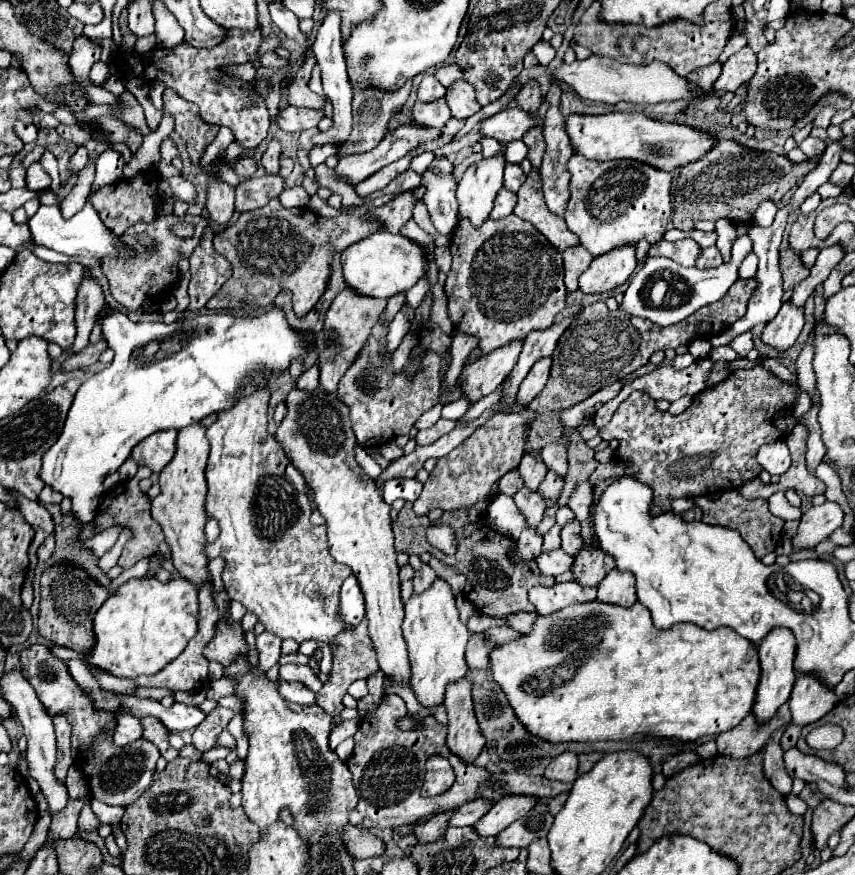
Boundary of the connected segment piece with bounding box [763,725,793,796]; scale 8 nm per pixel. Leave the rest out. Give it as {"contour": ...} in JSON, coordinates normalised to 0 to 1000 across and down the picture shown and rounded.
{"contour":[[[920,829],[908,834],[895,853],[895,864],[892,864],[892,885],[897,891],[904,896],[906,903],[911,903],[916,910],[925,905],[925,887],[920,885],[916,875],[916,857],[913,857],[913,842]]]}

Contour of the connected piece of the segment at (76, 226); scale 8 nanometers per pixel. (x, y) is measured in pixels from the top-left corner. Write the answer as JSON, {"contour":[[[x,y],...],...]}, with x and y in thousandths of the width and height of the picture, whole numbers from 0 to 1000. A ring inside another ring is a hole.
{"contour":[[[104,230],[101,231],[99,238],[95,242],[90,242],[85,249],[74,251],[71,242],[67,235],[48,235],[46,242],[32,254],[39,267],[39,274],[43,279],[50,279],[64,288],[78,290],[78,293],[95,293],[99,297],[120,297],[120,295],[139,295],[139,297],[156,297],[160,293],[160,288],[149,281],[142,270],[135,270],[135,265],[130,265],[118,247],[113,247],[113,242]]]}

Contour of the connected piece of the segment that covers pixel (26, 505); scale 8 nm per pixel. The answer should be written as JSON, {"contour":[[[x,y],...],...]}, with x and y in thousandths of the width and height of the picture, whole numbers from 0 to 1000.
{"contour":[[[8,560],[11,565],[13,565],[13,569],[18,571],[18,576],[20,576],[20,583],[27,587],[27,592],[41,603],[41,615],[39,615],[39,619],[36,619],[34,624],[34,650],[40,651],[43,647],[43,626],[46,626],[46,622],[62,608],[62,592],[60,592],[60,587],[57,587],[57,583],[55,581],[50,581],[46,574],[39,574],[39,571],[32,571],[29,567],[22,567],[22,562],[13,562],[13,560]]]}

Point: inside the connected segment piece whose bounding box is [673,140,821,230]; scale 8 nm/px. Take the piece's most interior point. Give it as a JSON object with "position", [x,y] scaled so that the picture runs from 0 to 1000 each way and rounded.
{"position":[853,208]}

